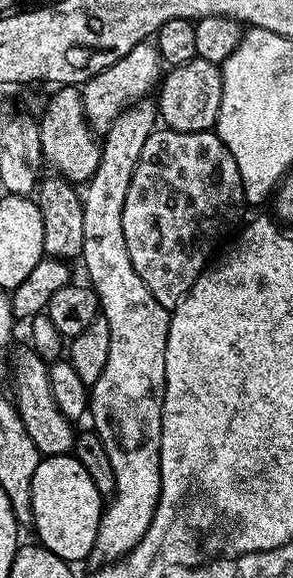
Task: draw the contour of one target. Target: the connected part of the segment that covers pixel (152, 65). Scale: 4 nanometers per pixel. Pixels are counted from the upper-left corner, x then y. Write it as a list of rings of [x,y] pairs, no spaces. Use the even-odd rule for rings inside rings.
[[[142,43],[127,51],[123,59],[111,63],[111,67],[99,71],[80,86],[85,118],[88,119],[94,134],[104,135],[113,126],[115,119],[119,119],[124,109],[129,108],[134,101],[148,98],[158,88],[162,76],[163,62],[156,44]]]

